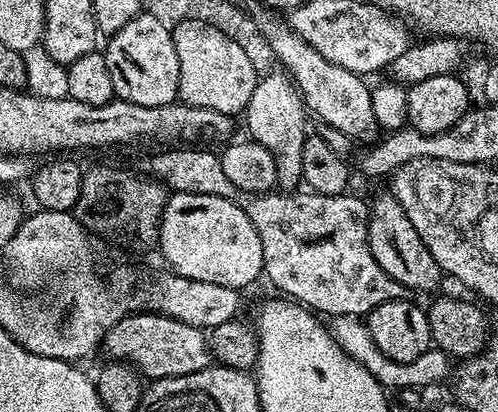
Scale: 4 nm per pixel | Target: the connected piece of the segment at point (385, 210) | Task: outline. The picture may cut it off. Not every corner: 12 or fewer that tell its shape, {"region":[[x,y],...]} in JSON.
{"region":[[395,194],[367,216],[373,261],[400,288],[438,292],[441,272]]}

